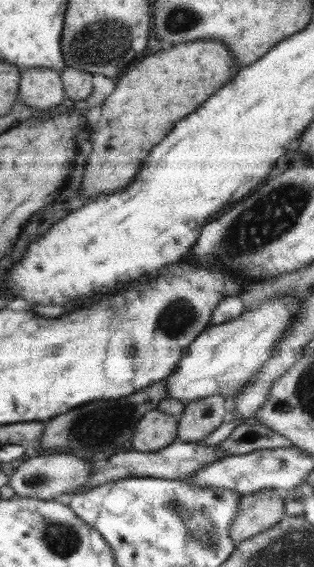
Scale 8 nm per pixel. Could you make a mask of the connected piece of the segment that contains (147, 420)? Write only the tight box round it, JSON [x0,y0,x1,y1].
[134,409,179,452]

